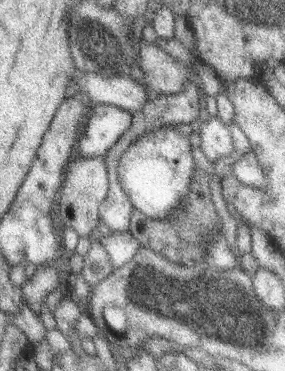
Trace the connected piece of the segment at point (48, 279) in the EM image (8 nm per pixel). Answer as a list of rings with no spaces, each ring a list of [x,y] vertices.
[[[41,266],[37,269],[37,276],[26,279],[20,286],[23,303],[36,315],[48,293],[55,290],[64,278],[60,277],[60,270],[53,266]]]

